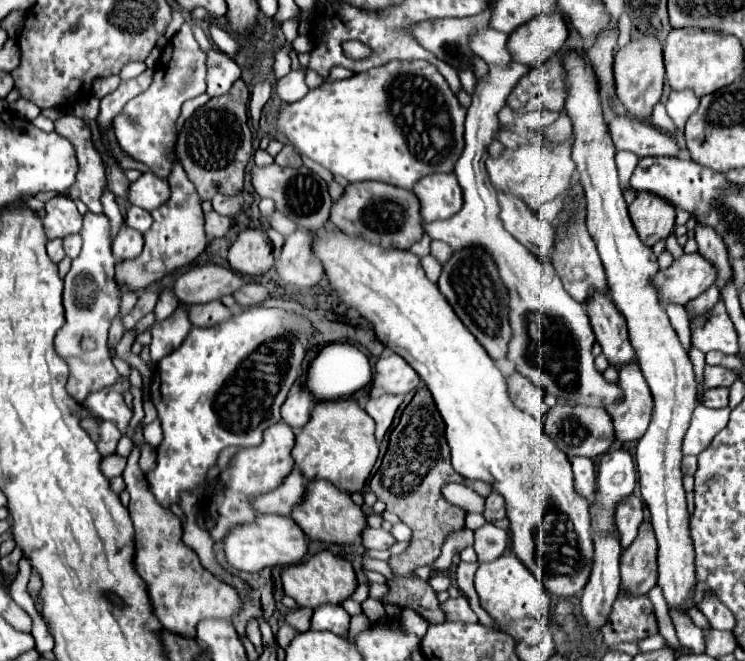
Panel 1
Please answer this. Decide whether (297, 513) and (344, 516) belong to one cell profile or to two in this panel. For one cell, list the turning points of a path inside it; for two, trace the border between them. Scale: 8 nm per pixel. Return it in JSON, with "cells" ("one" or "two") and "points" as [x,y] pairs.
{"cells":"one","points":[[324,531]]}

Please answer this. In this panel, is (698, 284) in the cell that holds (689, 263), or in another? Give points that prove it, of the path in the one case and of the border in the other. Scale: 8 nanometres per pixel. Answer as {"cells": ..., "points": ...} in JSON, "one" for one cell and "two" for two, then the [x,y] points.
{"cells":"one","points":[[690,283]]}

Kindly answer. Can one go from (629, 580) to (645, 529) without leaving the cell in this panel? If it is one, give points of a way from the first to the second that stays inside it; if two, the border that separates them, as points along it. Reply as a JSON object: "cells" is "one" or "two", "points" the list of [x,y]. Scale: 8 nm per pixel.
{"cells":"one","points":[[630,580]]}

